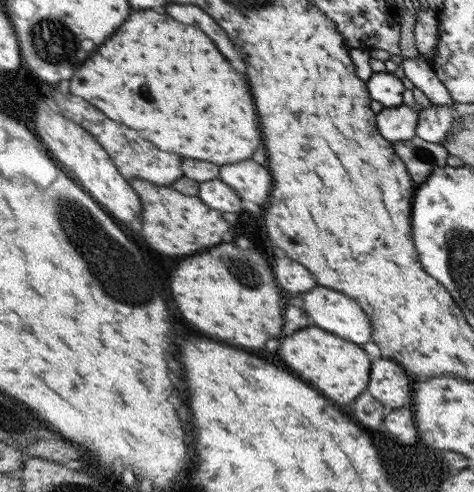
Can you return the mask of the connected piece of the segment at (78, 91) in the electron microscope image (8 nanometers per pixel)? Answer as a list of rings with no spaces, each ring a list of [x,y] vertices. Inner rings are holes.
[[[151,10],[133,12],[69,78],[69,92],[81,96],[107,118],[123,122],[139,130],[141,138],[159,150],[179,154],[183,158],[207,160],[213,164],[233,164],[247,160],[261,146],[261,134],[245,80],[227,64],[213,42],[195,26],[185,26],[165,14]]]

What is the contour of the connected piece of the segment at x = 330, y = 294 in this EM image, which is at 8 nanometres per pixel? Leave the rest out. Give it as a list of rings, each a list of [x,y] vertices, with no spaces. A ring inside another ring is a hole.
[[[315,286],[301,294],[301,306],[313,324],[353,344],[371,340],[370,320],[351,298],[323,286]]]

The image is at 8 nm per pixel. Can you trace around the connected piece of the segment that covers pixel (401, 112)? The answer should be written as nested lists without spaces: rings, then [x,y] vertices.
[[[405,104],[395,106],[395,108],[383,107],[374,117],[376,129],[391,144],[409,140],[415,136],[418,112]]]

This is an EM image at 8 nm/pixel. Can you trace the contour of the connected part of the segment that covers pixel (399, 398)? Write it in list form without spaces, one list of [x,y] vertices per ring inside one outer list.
[[[375,360],[371,362],[369,370],[369,394],[389,408],[399,408],[409,404],[411,390],[409,390],[409,376],[391,360]]]

